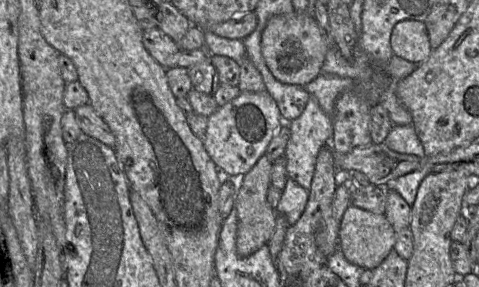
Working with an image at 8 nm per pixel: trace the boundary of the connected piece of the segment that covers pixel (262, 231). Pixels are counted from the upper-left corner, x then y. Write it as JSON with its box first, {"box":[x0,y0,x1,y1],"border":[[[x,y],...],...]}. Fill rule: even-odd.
{"box":[234,154,276,258],"border":[[[264,154],[239,181],[234,207],[238,217],[236,252],[241,258],[246,258],[262,246],[267,245],[274,233],[276,210],[272,209],[267,202],[267,192],[271,186],[272,166],[273,163]]]}

